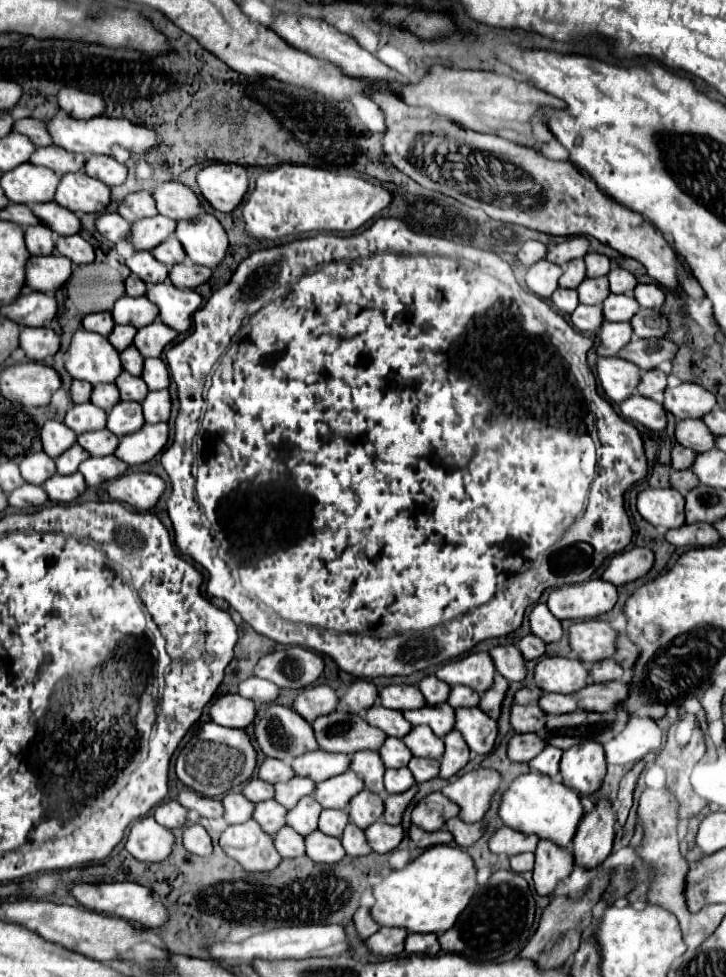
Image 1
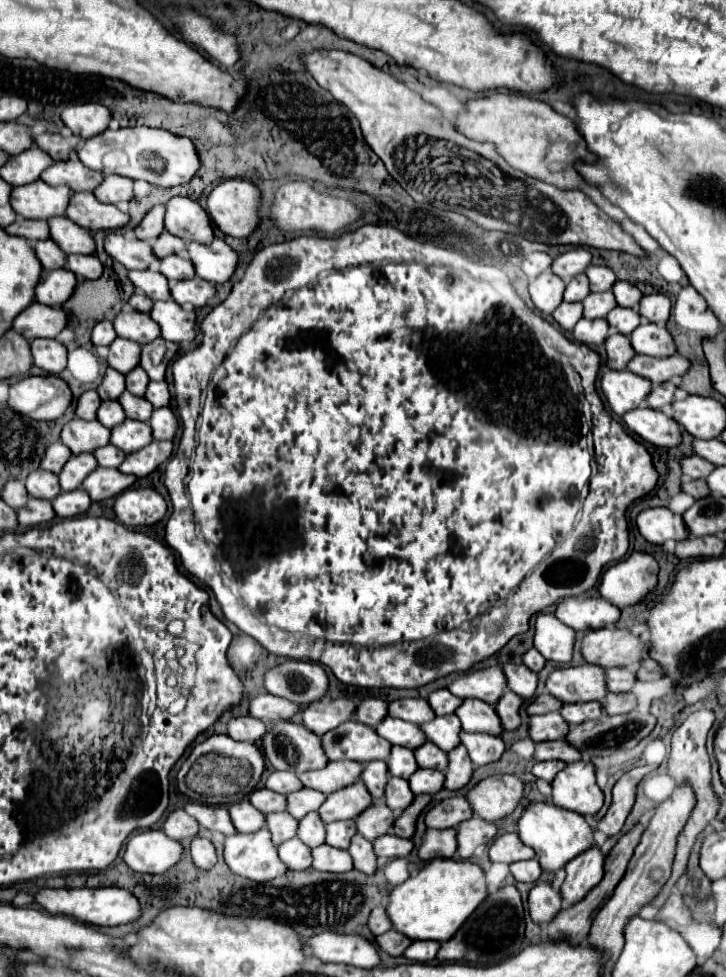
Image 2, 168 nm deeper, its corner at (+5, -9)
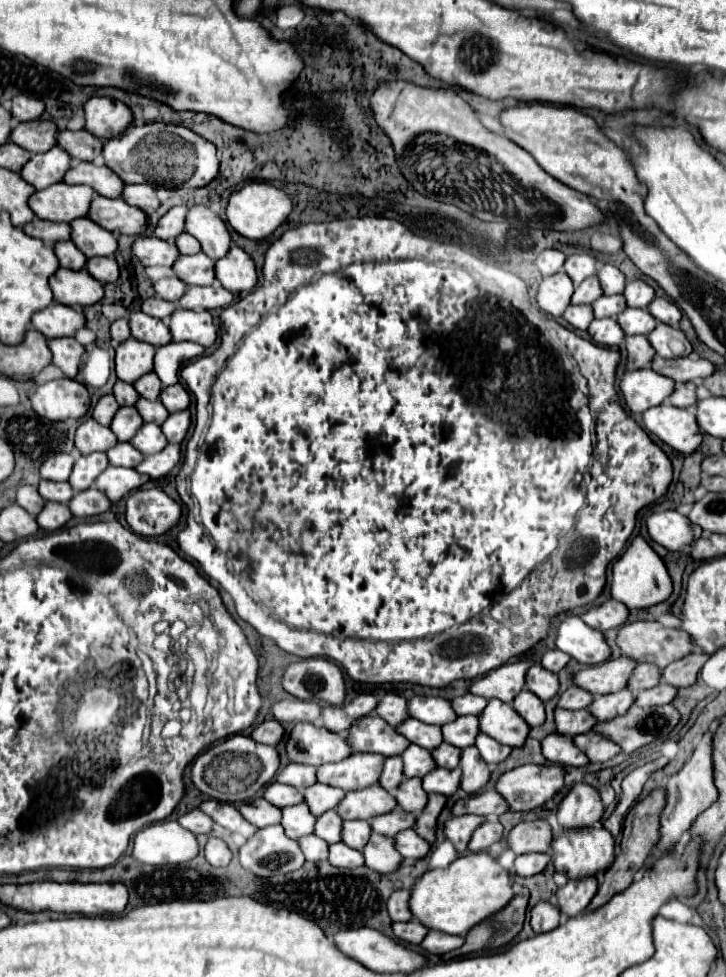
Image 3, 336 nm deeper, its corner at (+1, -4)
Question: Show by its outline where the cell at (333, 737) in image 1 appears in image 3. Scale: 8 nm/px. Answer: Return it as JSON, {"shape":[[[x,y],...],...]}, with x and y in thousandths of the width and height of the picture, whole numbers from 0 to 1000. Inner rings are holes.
{"shape":[[[504,732],[499,736],[490,736],[479,746],[477,756],[485,769],[523,771],[529,775],[551,773],[565,760],[559,754],[548,752],[543,744],[537,744],[532,738],[523,738],[523,734],[518,732]]]}

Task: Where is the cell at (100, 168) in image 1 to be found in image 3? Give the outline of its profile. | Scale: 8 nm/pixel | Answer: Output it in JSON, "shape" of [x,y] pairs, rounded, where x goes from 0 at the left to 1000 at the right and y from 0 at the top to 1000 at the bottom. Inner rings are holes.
{"shape":[[[171,189],[168,193],[168,200],[165,200],[176,210],[185,210],[185,212],[193,212],[193,214],[215,214],[220,208],[218,204],[212,202],[209,198],[209,189]]]}

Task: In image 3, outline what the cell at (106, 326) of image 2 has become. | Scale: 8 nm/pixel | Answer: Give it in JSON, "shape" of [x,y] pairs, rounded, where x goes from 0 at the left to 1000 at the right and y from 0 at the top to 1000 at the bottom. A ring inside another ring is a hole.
{"shape":[[[163,327],[152,333],[152,345],[154,345],[154,353],[160,355],[163,351],[174,349],[179,345],[179,337],[176,337],[176,327]]]}

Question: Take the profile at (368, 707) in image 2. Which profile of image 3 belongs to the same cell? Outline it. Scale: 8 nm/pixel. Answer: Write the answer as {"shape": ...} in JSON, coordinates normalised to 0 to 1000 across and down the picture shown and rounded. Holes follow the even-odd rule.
{"shape":[[[537,709],[537,711],[529,711],[529,713],[521,718],[515,730],[518,730],[521,734],[526,734],[534,742],[545,744],[545,742],[548,742],[551,738],[556,738],[559,732],[562,732],[559,720],[562,720],[562,718],[559,718],[556,713]]]}

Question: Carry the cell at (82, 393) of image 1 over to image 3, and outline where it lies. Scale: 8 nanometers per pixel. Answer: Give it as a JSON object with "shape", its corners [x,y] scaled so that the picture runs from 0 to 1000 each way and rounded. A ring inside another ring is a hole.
{"shape":[[[140,404],[135,408],[135,412],[129,415],[129,421],[127,421],[127,427],[138,433],[138,435],[152,435],[157,423],[163,419],[163,412],[154,404]]]}

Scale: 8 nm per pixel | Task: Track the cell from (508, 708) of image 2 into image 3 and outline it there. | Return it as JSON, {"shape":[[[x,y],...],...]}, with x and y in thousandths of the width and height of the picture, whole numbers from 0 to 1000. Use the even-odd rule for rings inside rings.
{"shape":[[[719,705],[719,707],[711,711],[711,715],[705,718],[705,724],[708,724],[708,728],[711,728],[730,744],[747,742],[749,736],[752,736],[749,720],[747,720],[736,709],[730,709],[727,705]]]}

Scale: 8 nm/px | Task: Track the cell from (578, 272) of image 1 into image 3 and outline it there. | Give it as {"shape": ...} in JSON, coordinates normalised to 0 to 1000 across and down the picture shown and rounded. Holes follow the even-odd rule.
{"shape":[[[810,284],[804,286],[793,296],[791,296],[791,302],[788,302],[788,310],[791,312],[813,312],[815,308],[821,308],[821,304],[829,302],[829,296],[826,296],[826,290],[821,284]]]}

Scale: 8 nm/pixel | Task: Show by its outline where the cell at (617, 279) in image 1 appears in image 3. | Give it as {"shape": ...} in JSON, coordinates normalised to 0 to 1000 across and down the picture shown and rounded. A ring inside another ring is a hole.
{"shape":[[[868,288],[868,290],[862,290],[860,304],[862,304],[865,314],[887,316],[895,312],[895,308],[901,304],[901,296],[895,292],[890,292],[887,288]]]}

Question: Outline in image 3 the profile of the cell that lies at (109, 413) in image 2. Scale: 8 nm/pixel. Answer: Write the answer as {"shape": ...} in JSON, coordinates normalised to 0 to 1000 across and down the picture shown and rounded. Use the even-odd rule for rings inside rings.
{"shape":[[[165,417],[152,433],[152,439],[160,443],[163,451],[176,451],[179,447],[185,447],[193,435],[196,435],[196,429],[185,417]]]}

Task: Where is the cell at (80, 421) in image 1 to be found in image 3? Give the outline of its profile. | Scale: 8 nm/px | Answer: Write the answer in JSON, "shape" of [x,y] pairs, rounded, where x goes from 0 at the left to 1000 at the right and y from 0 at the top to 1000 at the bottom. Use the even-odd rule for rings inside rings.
{"shape":[[[127,427],[118,429],[107,441],[105,441],[105,449],[102,455],[113,466],[121,466],[127,462],[149,462],[149,458],[160,455],[163,449],[154,443],[152,437],[138,435],[135,431],[129,431]]]}

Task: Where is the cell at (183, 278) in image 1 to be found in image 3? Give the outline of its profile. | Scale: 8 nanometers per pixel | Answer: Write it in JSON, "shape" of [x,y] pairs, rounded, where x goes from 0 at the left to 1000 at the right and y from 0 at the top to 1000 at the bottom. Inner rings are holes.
{"shape":[[[303,290],[287,292],[287,294],[270,294],[262,292],[256,300],[248,306],[248,312],[253,316],[264,318],[278,318],[278,316],[300,316],[300,314],[314,314],[322,308],[322,302],[309,296]]]}

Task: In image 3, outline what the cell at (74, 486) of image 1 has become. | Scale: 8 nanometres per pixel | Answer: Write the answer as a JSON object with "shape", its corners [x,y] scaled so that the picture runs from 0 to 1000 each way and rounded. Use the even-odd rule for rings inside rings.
{"shape":[[[129,498],[105,505],[105,507],[94,513],[94,521],[99,523],[102,529],[138,527],[138,525],[143,525],[149,519],[152,519],[149,509],[143,509],[143,505],[138,505],[138,503],[129,501]]]}

